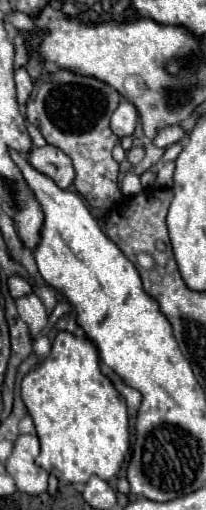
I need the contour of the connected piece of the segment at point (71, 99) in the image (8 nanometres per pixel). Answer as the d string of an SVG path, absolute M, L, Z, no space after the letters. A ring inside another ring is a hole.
M61 69L37 79L25 105L25 117L29 123L41 131L49 145L59 147L73 161L77 173L75 189L89 201L91 207L107 211L123 201L117 187L119 165L111 157L111 149L119 143L119 137L113 135L109 127L109 119L119 103L121 95L107 83Z

